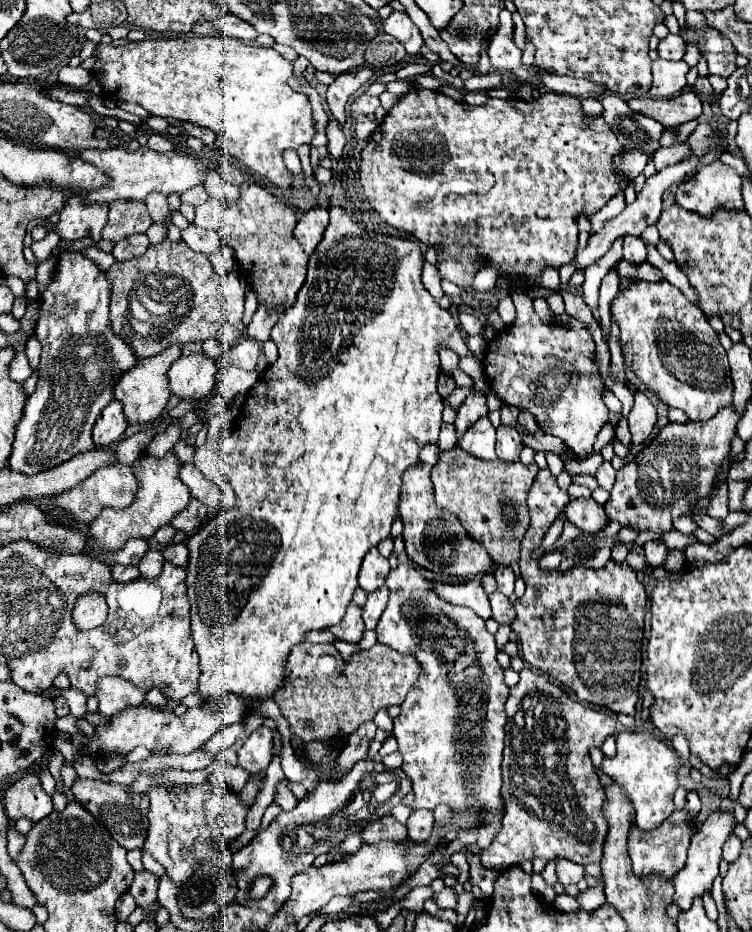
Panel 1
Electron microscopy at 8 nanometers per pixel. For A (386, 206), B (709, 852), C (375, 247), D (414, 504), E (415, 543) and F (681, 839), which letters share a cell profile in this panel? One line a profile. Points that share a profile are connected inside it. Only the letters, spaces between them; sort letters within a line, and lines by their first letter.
A
B
C
D E
F

